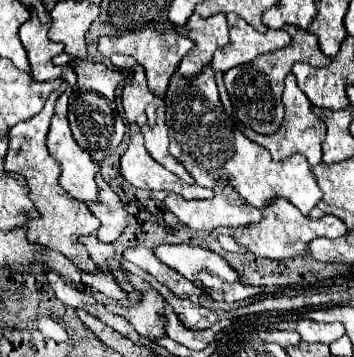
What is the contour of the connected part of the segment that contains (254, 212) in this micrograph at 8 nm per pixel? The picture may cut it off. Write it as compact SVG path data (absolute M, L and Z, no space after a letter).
M217 185L217 189L213 189L213 191L215 191L213 199L199 199L199 201L187 201L177 193L167 193L163 203L173 215L179 217L181 223L185 223L187 227L191 227L195 231L213 231L217 227L243 227L243 225L261 221L259 209L255 209L247 201L241 201L241 197L237 197L237 193L233 193L233 189L229 189L229 185Z

